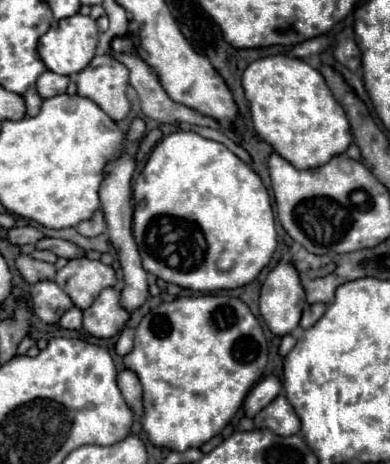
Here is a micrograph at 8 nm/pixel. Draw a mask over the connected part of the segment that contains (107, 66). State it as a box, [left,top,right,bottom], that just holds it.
[75,55,131,123]

